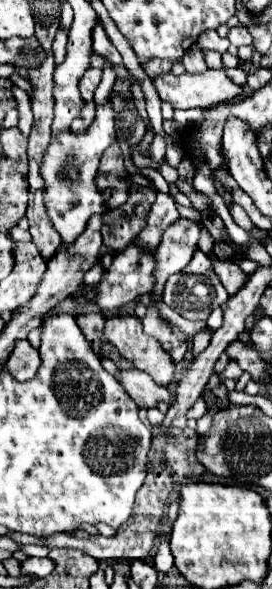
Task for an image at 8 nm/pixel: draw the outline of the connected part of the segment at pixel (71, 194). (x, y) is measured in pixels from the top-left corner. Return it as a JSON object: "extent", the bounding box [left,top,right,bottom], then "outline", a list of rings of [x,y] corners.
{"extent":[39,78,133,246],"outline":[[[117,78],[115,80],[111,94],[107,96],[107,104],[97,106],[95,120],[91,122],[91,126],[85,132],[75,134],[71,130],[65,130],[63,134],[57,134],[55,140],[49,142],[47,154],[43,154],[43,166],[41,166],[39,174],[43,178],[45,210],[47,210],[47,216],[53,224],[53,228],[61,236],[61,244],[65,244],[65,246],[73,244],[75,238],[79,234],[83,234],[87,220],[93,214],[105,214],[111,210],[109,204],[105,202],[105,198],[101,196],[95,178],[99,172],[101,154],[115,142],[115,126],[113,126],[115,124],[115,112],[111,108],[113,96],[119,96],[121,100],[133,100],[131,78]]]}

